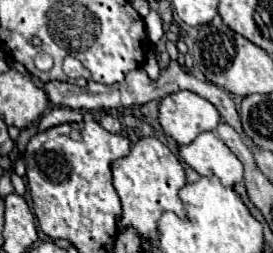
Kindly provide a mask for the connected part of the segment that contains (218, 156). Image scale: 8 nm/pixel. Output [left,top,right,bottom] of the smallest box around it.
[180,132,242,188]

